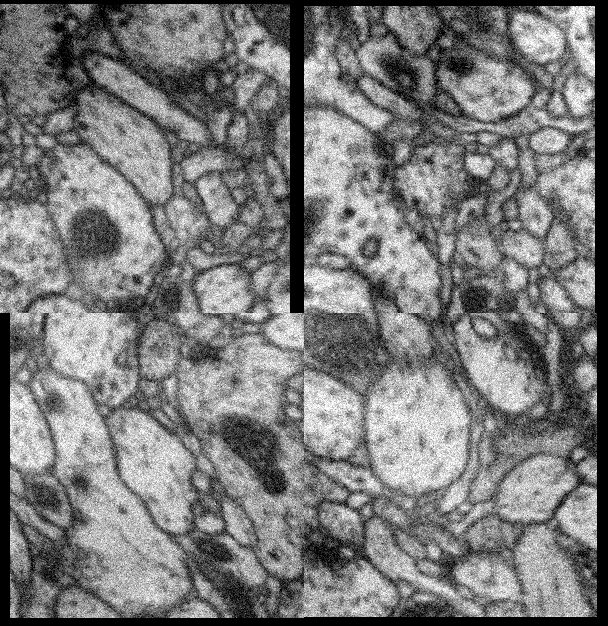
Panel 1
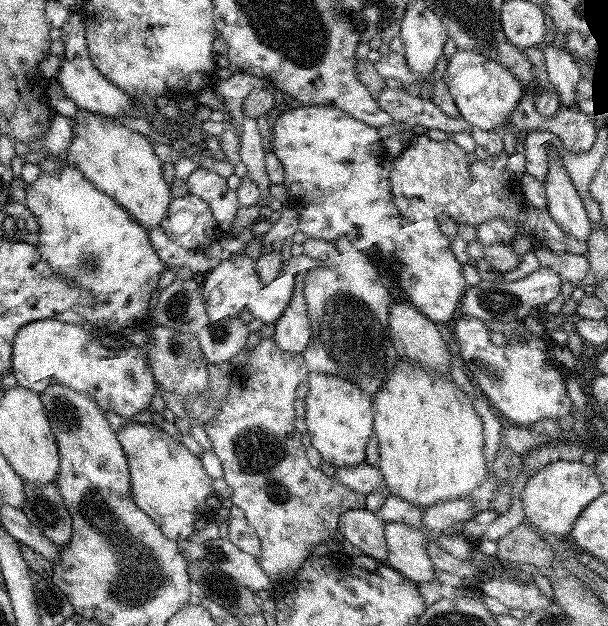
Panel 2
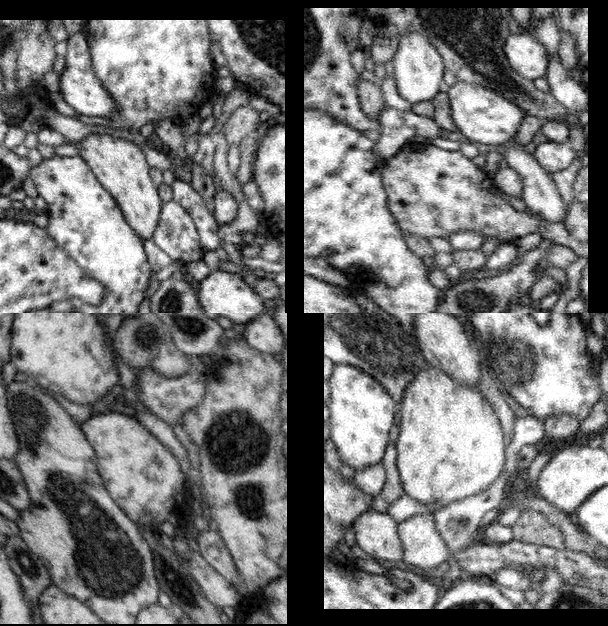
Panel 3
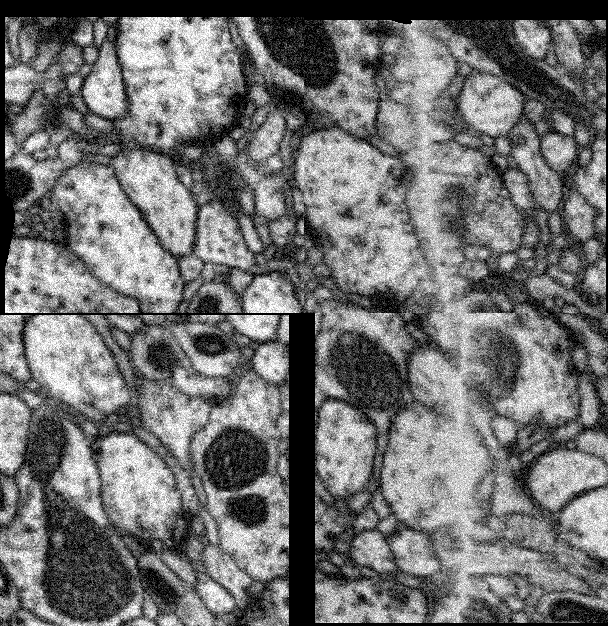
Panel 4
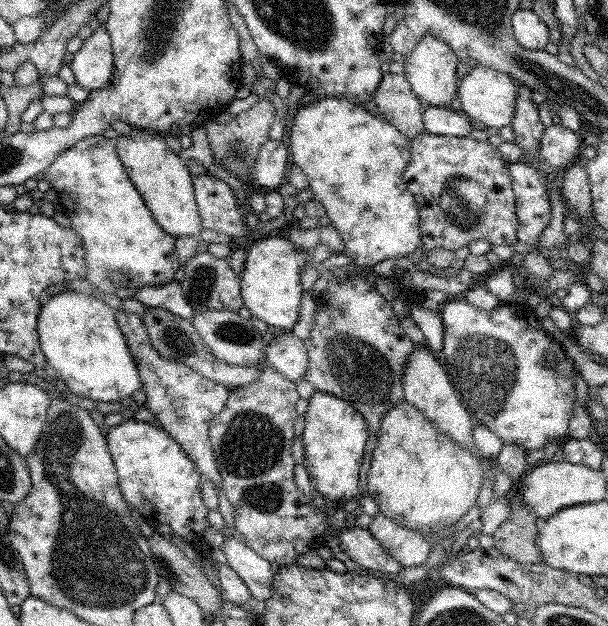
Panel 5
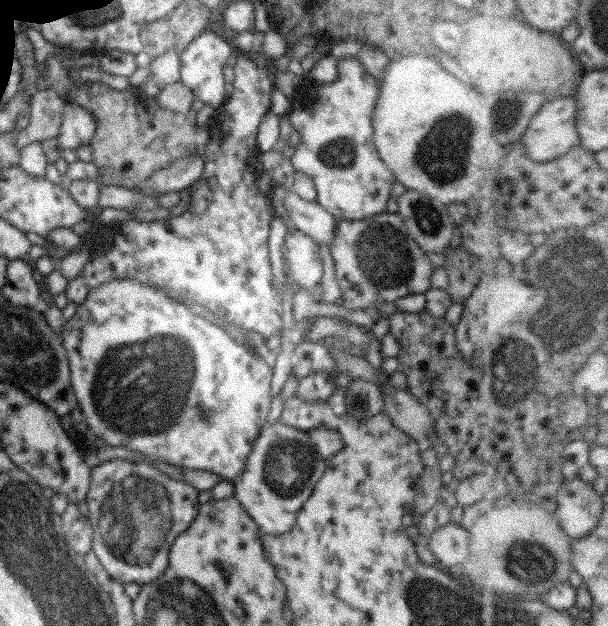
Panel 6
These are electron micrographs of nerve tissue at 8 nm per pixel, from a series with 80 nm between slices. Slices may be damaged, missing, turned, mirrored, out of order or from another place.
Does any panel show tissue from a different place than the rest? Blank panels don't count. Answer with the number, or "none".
6

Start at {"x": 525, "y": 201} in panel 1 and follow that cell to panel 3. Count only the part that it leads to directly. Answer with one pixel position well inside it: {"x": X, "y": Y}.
{"x": 541, "y": 197}

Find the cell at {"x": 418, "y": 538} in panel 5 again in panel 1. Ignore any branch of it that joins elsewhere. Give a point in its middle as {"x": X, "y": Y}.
{"x": 378, "y": 545}

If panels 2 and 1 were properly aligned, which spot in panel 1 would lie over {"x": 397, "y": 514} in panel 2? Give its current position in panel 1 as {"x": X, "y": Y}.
{"x": 380, "y": 508}

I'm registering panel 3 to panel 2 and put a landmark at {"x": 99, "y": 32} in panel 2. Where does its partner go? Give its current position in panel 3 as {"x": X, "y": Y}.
{"x": 104, "y": 45}

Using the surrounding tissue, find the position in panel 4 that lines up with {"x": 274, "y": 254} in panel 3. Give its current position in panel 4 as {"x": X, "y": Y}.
{"x": 311, "y": 262}

